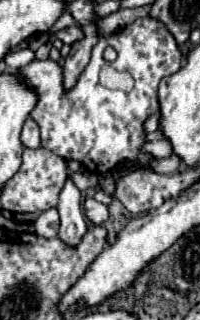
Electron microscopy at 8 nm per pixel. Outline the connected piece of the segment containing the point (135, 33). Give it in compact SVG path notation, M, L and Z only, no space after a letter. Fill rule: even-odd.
M145 17L125 25L111 37L99 39L99 43L93 47L87 69L81 73L79 81L69 93L63 91L63 71L59 63L51 59L35 59L27 63L21 67L21 77L25 77L25 85L33 85L33 89L37 89L37 105L33 107L31 119L35 119L41 129L41 147L57 153L65 161L75 159L87 171L95 171L97 175L103 175L117 165L121 167L127 161L141 161L145 165L151 157L139 151L145 137L143 123L151 113L159 111L159 81L177 73L181 69L181 59L183 55L167 27L151 17ZM105 47L115 47L119 53L115 63L109 65L117 71L127 71L133 75L135 85L131 91L113 91L99 83L99 71L107 65L103 59Z

